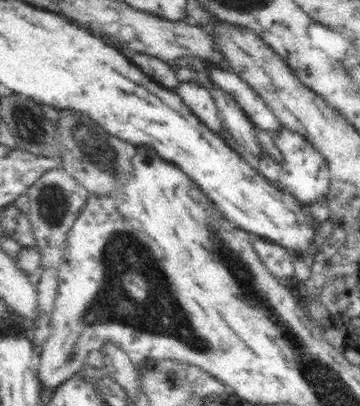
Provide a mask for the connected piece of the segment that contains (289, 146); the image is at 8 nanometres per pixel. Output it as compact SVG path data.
M281 125L280 130L272 135L269 143L276 150L284 165L284 170L288 174L278 180L282 189L288 189L304 206L310 206L318 199L328 196L331 185L328 163L312 143L308 142L300 133L296 133L284 125Z

